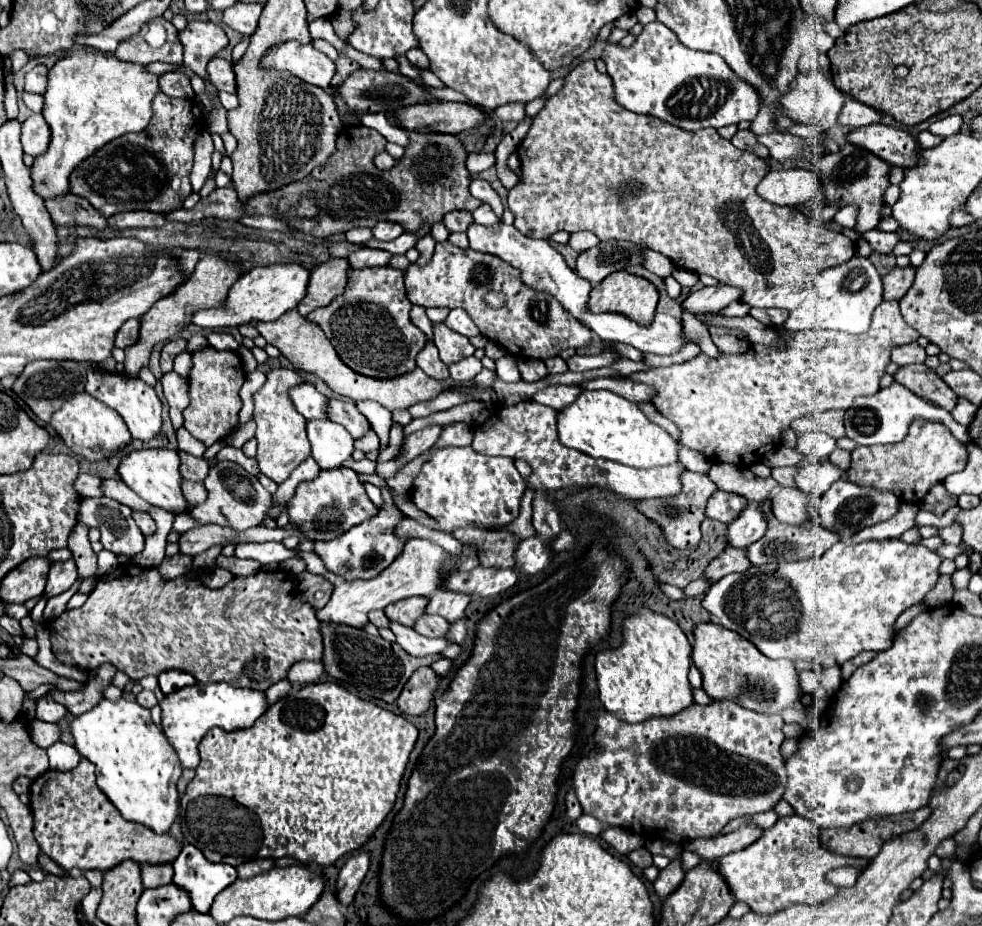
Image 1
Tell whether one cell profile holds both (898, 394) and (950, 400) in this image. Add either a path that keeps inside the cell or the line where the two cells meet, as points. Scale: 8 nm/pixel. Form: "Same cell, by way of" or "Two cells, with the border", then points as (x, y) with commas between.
Two cells, with the border (895, 380), (910, 389), (912, 393), (922, 397), (922, 399), (928, 400), (934, 405), (939, 405), (946, 409), (946, 411), (951, 412)

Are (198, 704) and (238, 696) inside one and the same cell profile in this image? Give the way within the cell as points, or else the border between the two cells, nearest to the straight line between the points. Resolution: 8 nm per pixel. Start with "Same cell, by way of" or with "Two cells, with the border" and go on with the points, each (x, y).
Same cell, by way of (220, 707)

